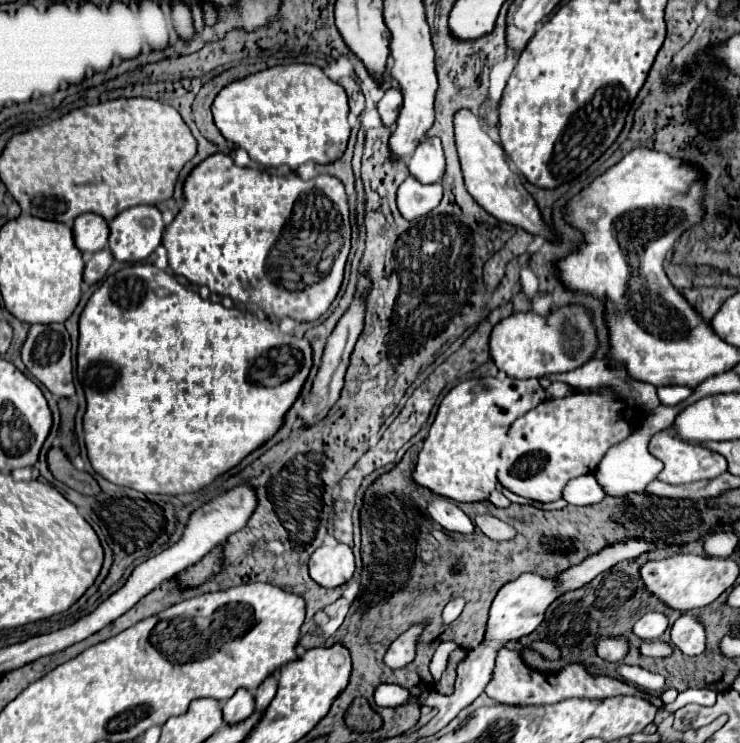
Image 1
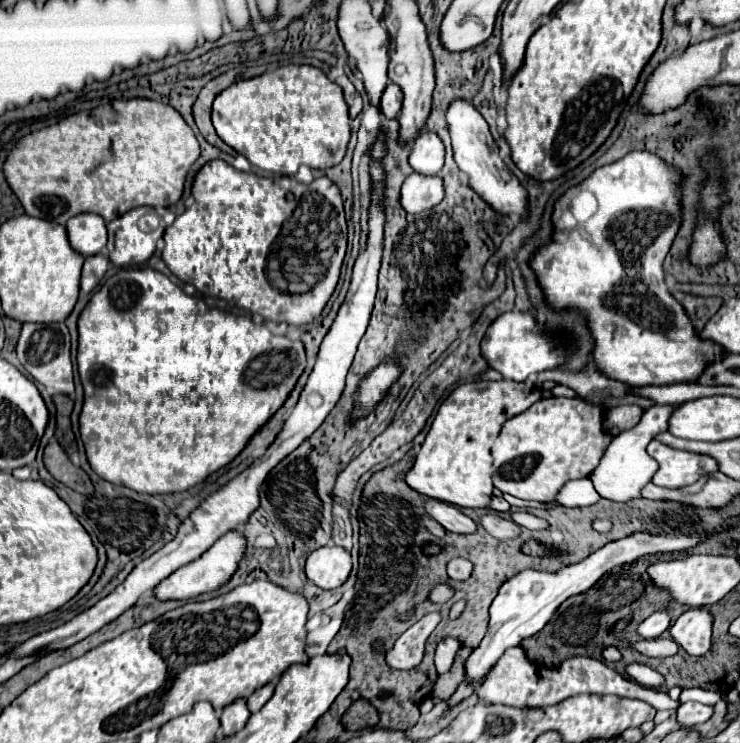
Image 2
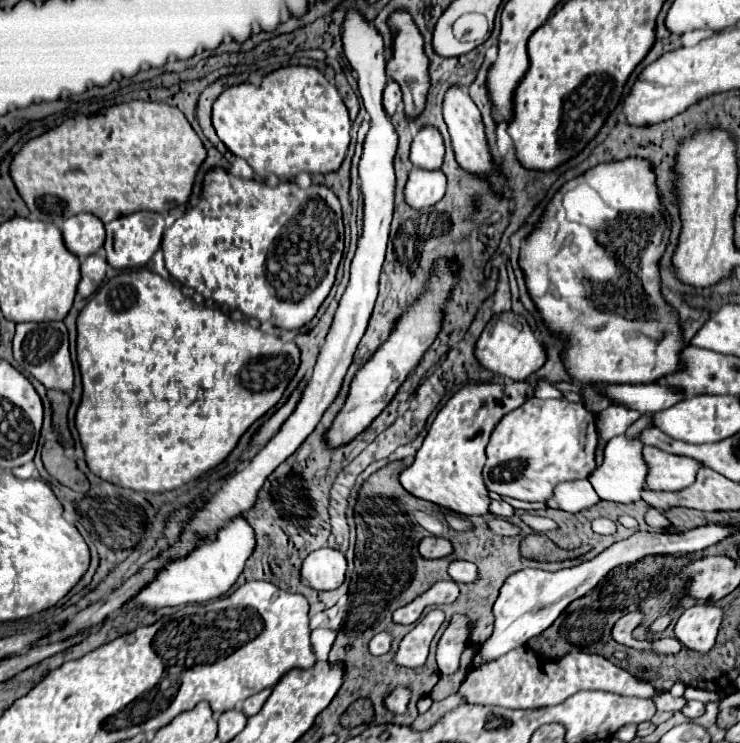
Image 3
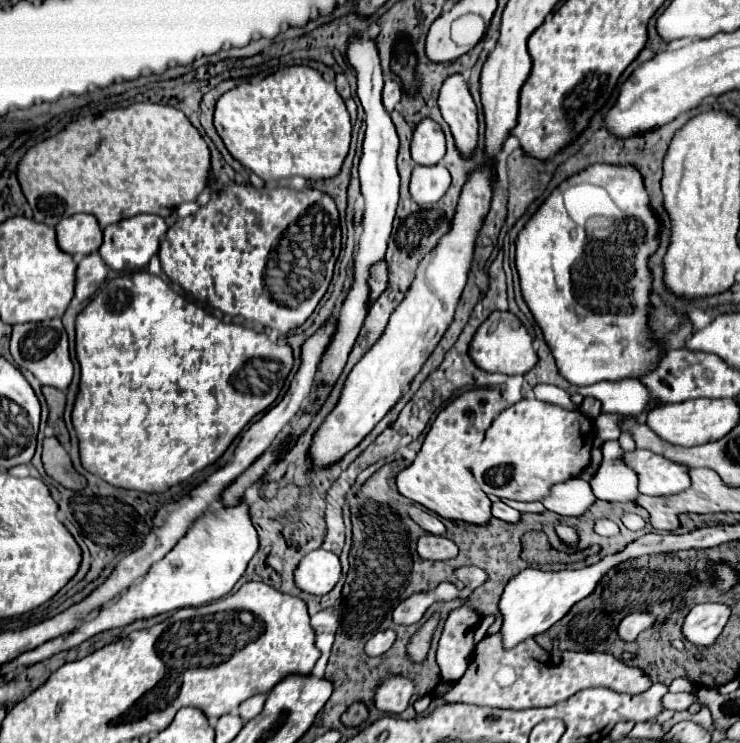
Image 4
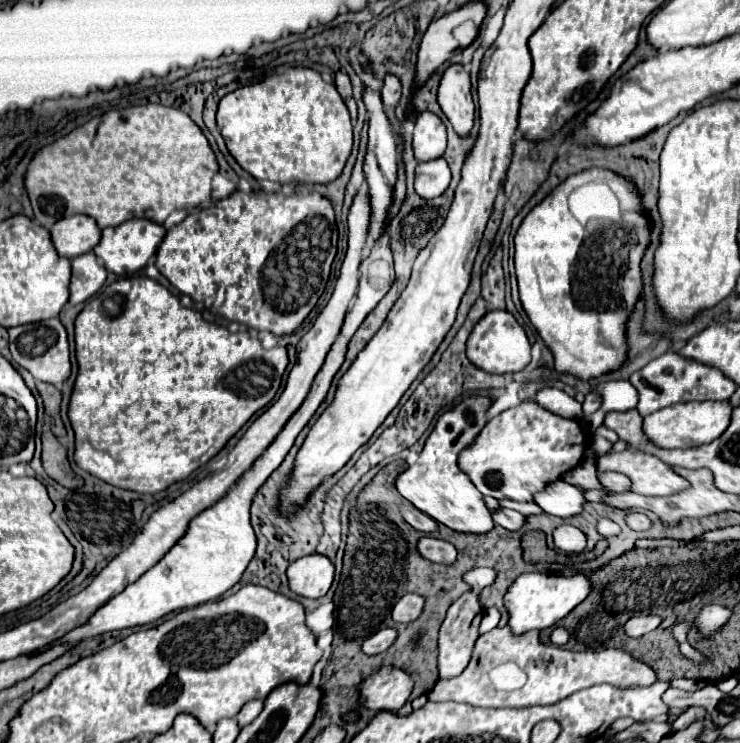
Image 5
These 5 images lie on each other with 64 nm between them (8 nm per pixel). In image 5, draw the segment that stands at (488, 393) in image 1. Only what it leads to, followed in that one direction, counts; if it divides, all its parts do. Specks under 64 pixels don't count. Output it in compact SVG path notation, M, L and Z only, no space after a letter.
M468 396L460 404L444 412L438 418L434 430L430 432L418 460L408 470L404 470L396 480L396 488L406 500L410 500L424 514L432 516L436 522L458 532L484 534L494 526L484 496L472 484L472 480L464 476L464 472L458 466L460 452L472 446L478 434L482 432L482 428L486 426L490 406L492 406L492 398L488 396Z

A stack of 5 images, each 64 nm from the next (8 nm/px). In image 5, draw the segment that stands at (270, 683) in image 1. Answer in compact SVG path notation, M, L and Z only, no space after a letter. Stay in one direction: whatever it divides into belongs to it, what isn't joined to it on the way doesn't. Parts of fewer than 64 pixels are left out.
M250 700L248 704L244 704L244 708L236 714L236 720L240 726L250 724L258 714L262 712L262 700Z

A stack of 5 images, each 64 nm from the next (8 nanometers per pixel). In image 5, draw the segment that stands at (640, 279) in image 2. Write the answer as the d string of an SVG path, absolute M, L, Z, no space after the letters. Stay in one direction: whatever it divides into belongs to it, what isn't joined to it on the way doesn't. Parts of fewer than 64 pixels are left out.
M588 168L588 170L574 174L572 178L566 178L538 206L534 206L532 212L524 218L522 226L516 232L516 276L520 282L520 300L522 300L522 306L528 314L528 318L532 320L538 334L542 336L546 346L550 348L550 352L556 360L556 372L560 376L572 376L576 380L590 382L598 376L618 372L628 364L628 350L630 350L630 346L628 346L628 322L630 322L632 312L636 308L636 302L640 300L640 294L642 294L640 260L642 260L648 246L650 246L650 220L642 208L642 200L640 200L640 192L636 190L636 184L630 178L616 174L616 172L610 172L606 168Z

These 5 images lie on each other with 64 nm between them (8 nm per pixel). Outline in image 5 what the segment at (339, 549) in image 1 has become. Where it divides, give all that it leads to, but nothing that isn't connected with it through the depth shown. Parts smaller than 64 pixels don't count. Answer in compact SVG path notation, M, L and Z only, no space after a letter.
M308 554L288 568L288 582L296 594L306 598L322 598L334 582L334 562L324 554Z

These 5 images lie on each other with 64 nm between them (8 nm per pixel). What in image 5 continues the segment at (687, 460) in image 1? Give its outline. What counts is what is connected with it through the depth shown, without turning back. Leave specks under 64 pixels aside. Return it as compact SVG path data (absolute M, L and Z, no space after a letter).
M638 450L600 456L596 466L598 470L624 472L632 480L632 492L642 496L670 496L688 488L688 480L676 474L672 466Z

